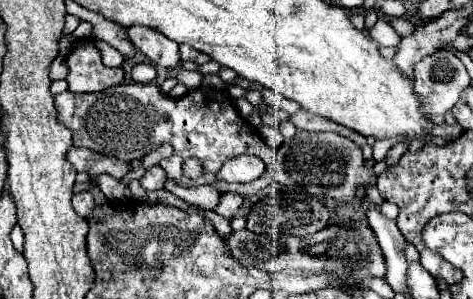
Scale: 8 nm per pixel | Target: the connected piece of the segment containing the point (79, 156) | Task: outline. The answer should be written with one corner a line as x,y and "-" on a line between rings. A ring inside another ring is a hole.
73,147
67,153
67,161
75,167
75,171
85,171
89,177
107,173
115,179
121,179
131,171
131,163
127,163
127,161
105,157
101,153
95,153
89,149
79,149
79,147

